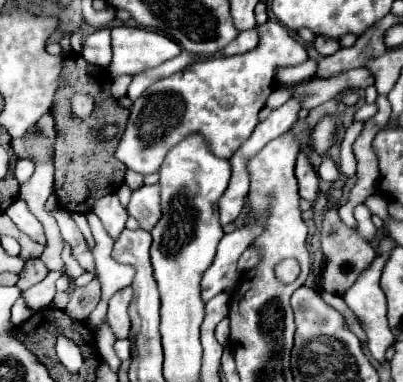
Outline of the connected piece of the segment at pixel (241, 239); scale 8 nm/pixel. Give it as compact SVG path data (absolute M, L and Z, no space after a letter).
M265 216L259 218L255 224L243 226L239 230L223 236L211 266L203 272L203 278L201 278L203 302L209 302L215 294L225 292L227 288L235 286L235 282L239 278L237 260L249 248L255 234L259 234L259 230L263 228L263 222L265 222Z

